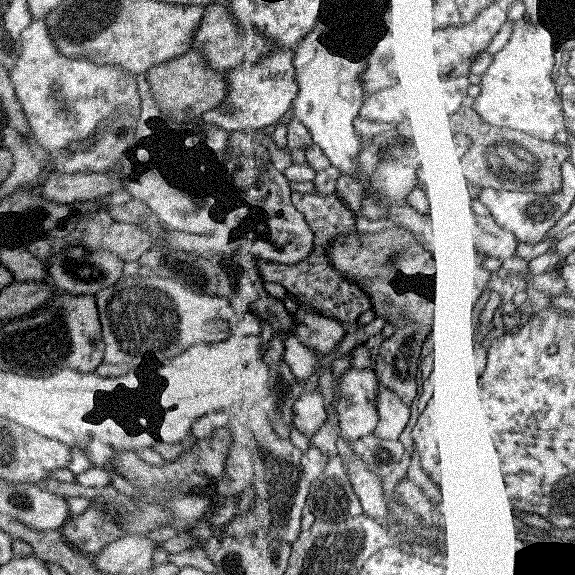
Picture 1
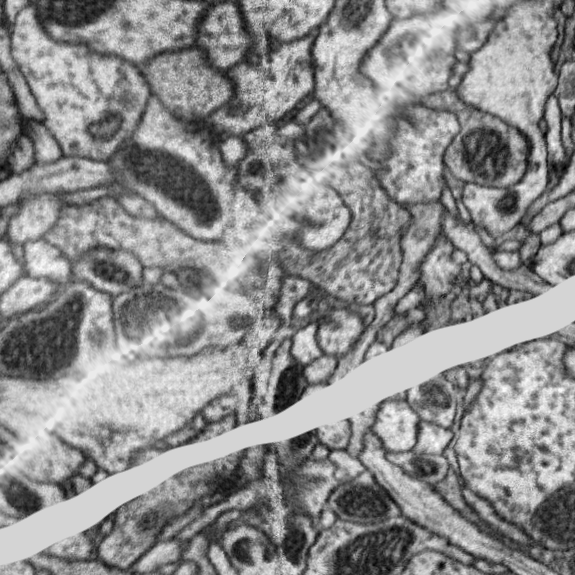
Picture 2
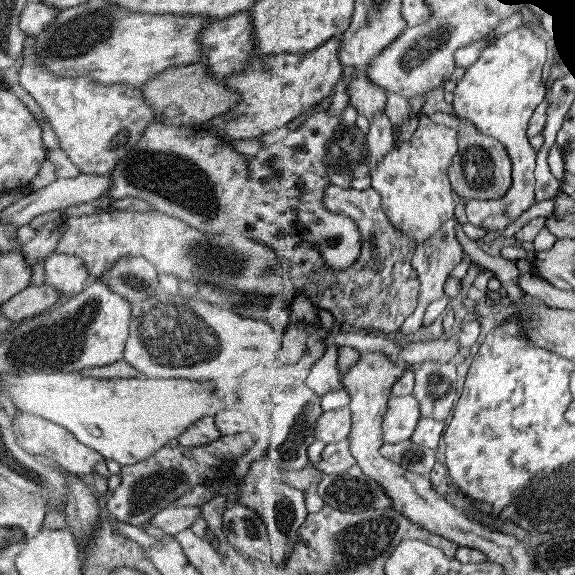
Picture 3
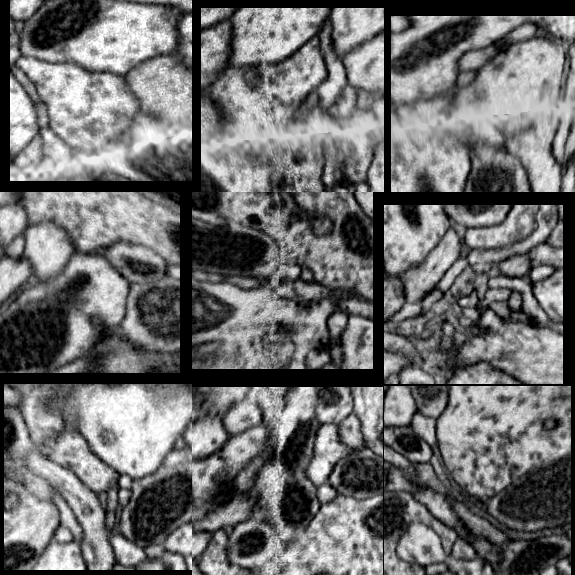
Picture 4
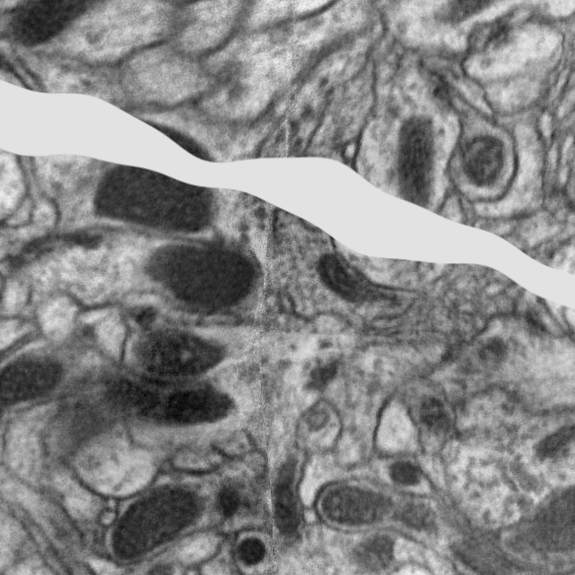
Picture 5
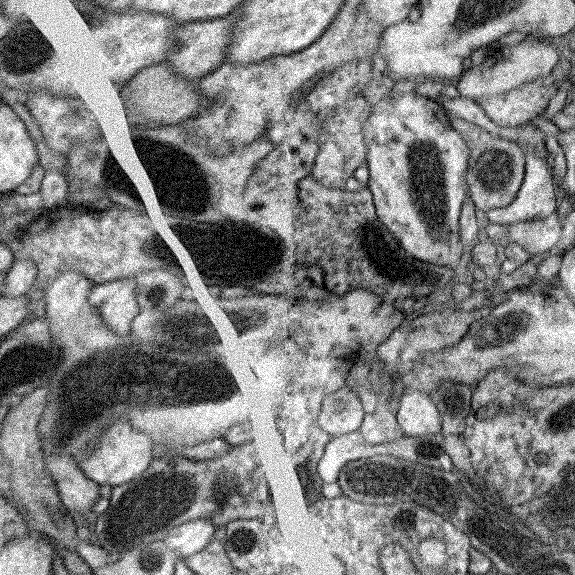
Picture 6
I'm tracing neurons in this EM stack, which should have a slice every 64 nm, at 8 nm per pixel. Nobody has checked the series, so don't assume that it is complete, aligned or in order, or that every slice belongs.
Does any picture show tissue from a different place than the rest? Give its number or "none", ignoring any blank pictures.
none

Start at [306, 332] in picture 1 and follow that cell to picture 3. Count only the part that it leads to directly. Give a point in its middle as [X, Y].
[371, 382]

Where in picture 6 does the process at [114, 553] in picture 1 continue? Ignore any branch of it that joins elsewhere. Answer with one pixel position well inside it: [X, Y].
[191, 538]

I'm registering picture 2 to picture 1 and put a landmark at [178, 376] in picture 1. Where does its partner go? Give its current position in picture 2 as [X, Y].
[193, 369]

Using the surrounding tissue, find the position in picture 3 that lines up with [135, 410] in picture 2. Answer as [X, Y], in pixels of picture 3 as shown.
[144, 415]

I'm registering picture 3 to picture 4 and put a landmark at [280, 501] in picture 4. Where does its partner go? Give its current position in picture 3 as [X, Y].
[272, 496]

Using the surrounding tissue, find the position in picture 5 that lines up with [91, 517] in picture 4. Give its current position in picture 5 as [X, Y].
[66, 540]

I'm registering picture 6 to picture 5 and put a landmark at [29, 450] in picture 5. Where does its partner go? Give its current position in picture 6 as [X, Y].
[27, 435]

